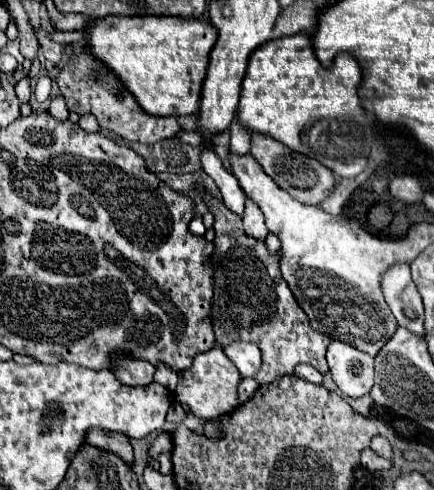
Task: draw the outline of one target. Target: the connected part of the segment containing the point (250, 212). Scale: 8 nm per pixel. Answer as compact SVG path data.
M247 198L245 202L245 212L243 212L243 226L245 226L245 232L253 238L259 238L263 240L267 236L267 226L265 226L265 220L263 220L263 212L259 210L257 204L253 204L251 198Z

